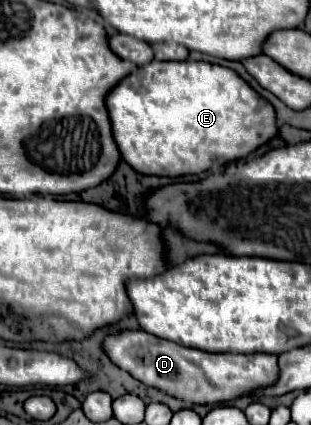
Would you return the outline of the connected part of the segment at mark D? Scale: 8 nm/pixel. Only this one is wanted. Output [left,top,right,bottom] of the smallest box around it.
[101,329,279,403]

